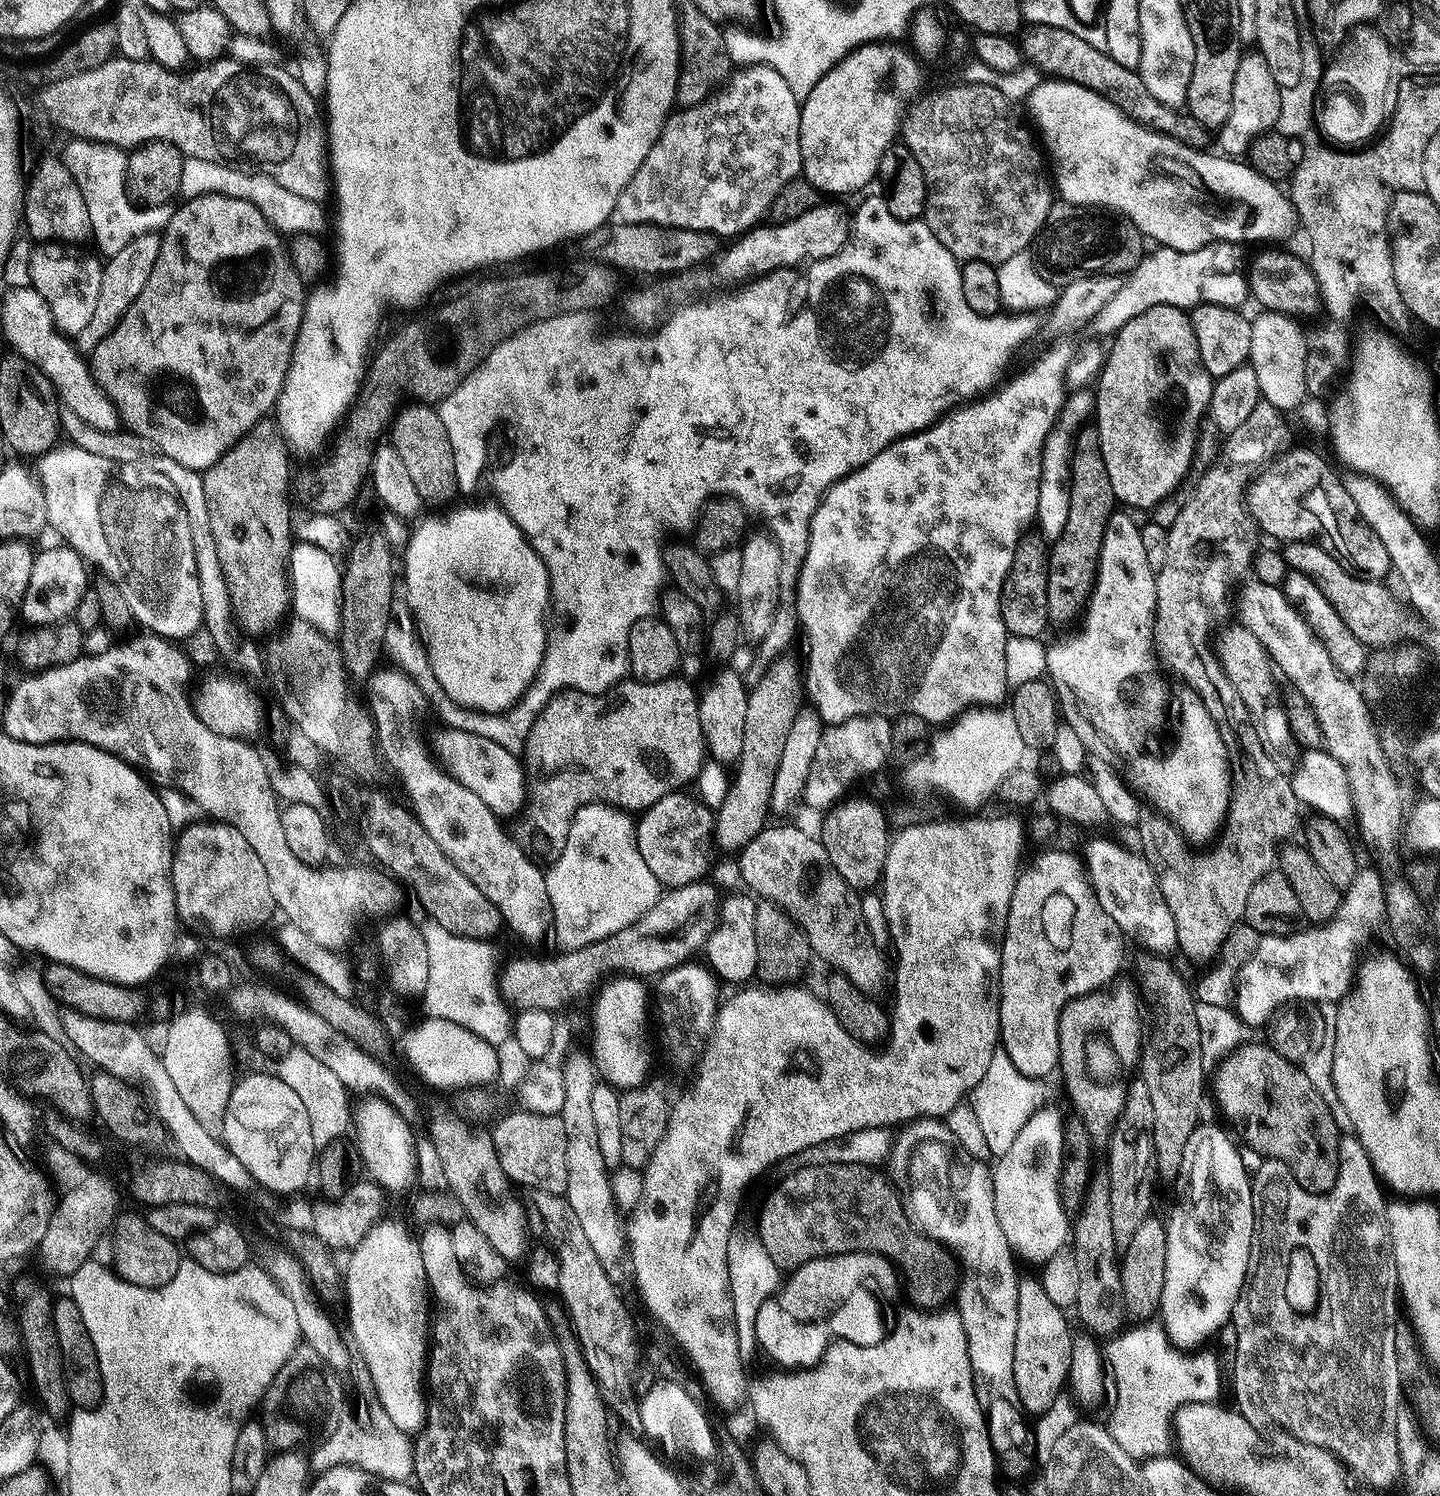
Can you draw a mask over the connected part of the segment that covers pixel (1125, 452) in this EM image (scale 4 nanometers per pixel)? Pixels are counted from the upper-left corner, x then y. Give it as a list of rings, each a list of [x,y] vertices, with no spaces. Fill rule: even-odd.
[[[1169,304],[1150,306],[1150,310],[1142,310],[1138,318],[1130,318],[1122,330],[1114,333],[1110,343],[1112,348],[1110,344],[1094,384],[1094,426],[1098,430],[1102,462],[1106,462],[1110,486],[1121,505],[1151,510],[1181,487],[1188,477],[1196,435],[1200,433],[1201,422],[1208,416],[1214,378],[1198,354],[1192,317],[1185,309]]]

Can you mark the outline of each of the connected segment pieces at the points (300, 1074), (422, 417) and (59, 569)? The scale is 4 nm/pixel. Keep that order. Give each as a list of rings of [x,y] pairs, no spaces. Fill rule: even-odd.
[[[293,1046],[290,1054],[286,1058],[275,1061],[274,1075],[294,1094],[298,1094],[298,1099],[302,1101],[302,1106],[306,1106],[306,1115],[310,1118],[310,1134],[314,1134],[314,1146],[317,1150],[326,1147],[331,1140],[339,1140],[345,1135],[344,1132],[350,1128],[350,1104],[348,1108],[348,1099],[350,1093],[347,1088],[334,1078],[331,1070],[326,1070],[314,1054],[306,1054],[306,1050]]]
[[[415,402],[409,405],[409,408],[395,413],[390,424],[390,443],[402,457],[402,463],[406,466],[421,501],[425,505],[448,504],[455,498],[458,488],[458,456],[451,450],[450,438],[442,426],[442,418],[437,409]]]
[[[59,546],[60,548],[48,548],[45,552],[42,550],[36,552],[36,561],[34,562],[34,570],[30,570],[30,586],[26,586],[26,594],[24,600],[20,604],[19,615],[29,620],[32,626],[55,626],[61,622],[67,621],[73,615],[78,606],[78,602],[82,602],[82,598],[90,590],[90,580],[88,584],[89,565],[76,551],[67,546]]]

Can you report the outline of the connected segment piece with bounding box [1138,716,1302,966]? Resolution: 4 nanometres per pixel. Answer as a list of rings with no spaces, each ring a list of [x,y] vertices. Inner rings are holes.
[[[1247,716],[1247,718],[1242,718],[1238,720],[1240,728],[1242,728],[1242,734],[1244,738],[1240,742],[1225,742],[1226,750],[1228,751],[1228,762],[1230,765],[1230,771],[1232,774],[1232,784],[1234,793],[1236,793],[1236,800],[1233,800],[1233,804],[1228,808],[1228,814],[1224,817],[1223,829],[1215,841],[1214,846],[1216,848],[1209,847],[1207,850],[1209,852],[1204,852],[1201,856],[1192,856],[1193,849],[1190,847],[1187,840],[1181,836],[1180,831],[1175,828],[1175,826],[1169,822],[1165,816],[1157,814],[1155,811],[1148,810],[1143,813],[1140,817],[1140,823],[1138,825],[1138,831],[1140,831],[1140,845],[1138,845],[1139,851],[1142,853],[1144,860],[1151,868],[1155,868],[1156,877],[1160,879],[1160,889],[1162,894],[1166,898],[1166,904],[1170,906],[1170,914],[1174,914],[1174,926],[1176,927],[1176,946],[1179,955],[1184,955],[1186,959],[1193,960],[1196,964],[1204,964],[1203,966],[1208,966],[1213,963],[1220,955],[1220,947],[1226,942],[1226,938],[1236,929],[1237,924],[1241,923],[1244,918],[1244,911],[1246,910],[1246,897],[1250,895],[1250,889],[1254,887],[1254,882],[1258,882],[1258,878],[1262,878],[1268,872],[1273,871],[1278,864],[1278,843],[1287,841],[1289,838],[1295,837],[1297,835],[1298,829],[1302,824],[1302,805],[1300,800],[1294,794],[1292,789],[1291,779],[1279,768],[1281,766],[1275,759],[1268,756],[1266,749],[1264,748],[1264,743],[1258,738],[1258,734],[1254,730],[1252,725],[1252,719]]]

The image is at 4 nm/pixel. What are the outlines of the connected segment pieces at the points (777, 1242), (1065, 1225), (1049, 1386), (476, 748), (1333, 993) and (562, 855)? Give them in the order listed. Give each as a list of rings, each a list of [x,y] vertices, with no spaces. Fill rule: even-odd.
[[[805,1163],[804,1168],[792,1172],[768,1197],[760,1208],[758,1235],[766,1254],[782,1270],[793,1270],[812,1259],[847,1252],[876,1252],[895,1264],[906,1281],[906,1292],[912,1295],[911,1303],[921,1310],[936,1310],[941,1307],[936,1293],[936,1263],[946,1248],[928,1236],[917,1232],[904,1213],[901,1193],[892,1189],[892,1184],[876,1168],[857,1164]]]
[[[1045,1106],[1036,1111],[1030,1118],[1030,1122],[1026,1122],[1026,1126],[1022,1126],[1022,1131],[1018,1133],[1018,1138],[1014,1138],[1014,1146],[1010,1146],[1010,1150],[1006,1150],[1006,1154],[1002,1154],[991,1169],[992,1174],[992,1193],[994,1194],[994,1210],[998,1218],[998,1226],[1002,1228],[1002,1234],[1006,1234],[1006,1242],[1011,1246],[1013,1253],[1021,1261],[1029,1260],[1035,1266],[1042,1266],[1051,1256],[1058,1254],[1058,1250],[1065,1247],[1070,1240],[1070,1216],[1065,1212],[1062,1202],[1060,1201],[1060,1174],[1064,1171],[1064,1162],[1066,1159],[1066,1120],[1060,1117],[1060,1112],[1051,1106]]]
[[[1021,1279],[1018,1286],[1018,1331],[1014,1337],[1014,1386],[1020,1399],[1020,1406],[1025,1413],[1039,1418],[1054,1406],[1056,1399],[1062,1396],[1068,1383],[1070,1358],[1074,1355],[1072,1348],[1072,1332],[1068,1329],[1065,1309],[1054,1306],[1050,1302],[1046,1290],[1042,1290],[1039,1279]]]
[[[441,727],[441,732],[430,740],[434,756],[445,772],[450,773],[466,790],[474,790],[495,816],[507,818],[512,811],[519,809],[526,800],[526,777],[521,757],[517,753],[498,746],[485,736],[466,733],[460,729]]]
[[[1362,866],[1357,869],[1350,886],[1343,889],[1339,908],[1326,923],[1312,924],[1297,929],[1290,935],[1261,936],[1258,950],[1246,962],[1237,980],[1234,1008],[1238,1017],[1248,1026],[1256,1028],[1258,1024],[1265,1025],[1278,1007],[1289,1003],[1334,1004],[1342,1000],[1354,984],[1358,948],[1369,938],[1379,922],[1381,924],[1385,919],[1385,913],[1385,892],[1381,877],[1375,869]]]
[[[592,801],[589,804],[584,804],[575,812],[575,816],[571,820],[570,830],[563,837],[556,862],[552,867],[548,866],[545,871],[546,890],[552,906],[552,934],[553,937],[556,936],[556,940],[560,944],[559,947],[563,951],[572,951],[574,949],[581,949],[582,946],[592,945],[594,942],[601,941],[602,938],[609,937],[610,934],[616,934],[619,930],[624,930],[627,926],[636,924],[655,906],[662,894],[662,885],[659,877],[654,874],[652,868],[647,866],[646,860],[642,858],[641,850],[637,846],[635,819],[629,816],[631,815],[625,809],[608,802]]]

